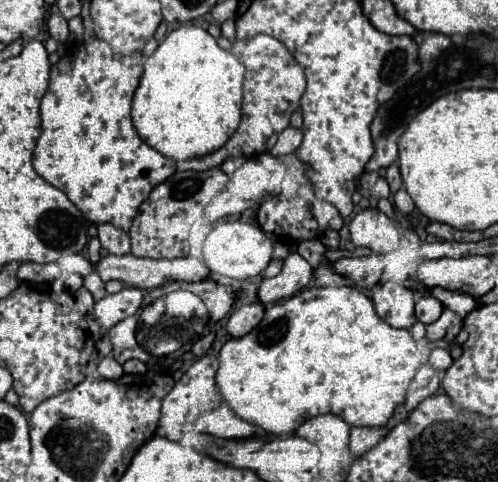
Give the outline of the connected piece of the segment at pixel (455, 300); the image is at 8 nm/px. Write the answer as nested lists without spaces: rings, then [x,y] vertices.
[[[435,288],[435,292],[429,292],[429,294],[435,296],[445,308],[459,314],[461,318],[467,316],[467,312],[471,312],[471,308],[477,306],[477,300],[463,292],[443,292],[443,288]]]

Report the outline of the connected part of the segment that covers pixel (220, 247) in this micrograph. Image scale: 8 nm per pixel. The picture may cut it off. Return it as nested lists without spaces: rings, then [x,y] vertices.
[[[241,220],[217,222],[213,230],[207,234],[203,244],[203,256],[207,268],[215,274],[223,274],[237,280],[259,276],[271,262],[271,254],[273,254],[273,238],[265,234],[259,226]]]

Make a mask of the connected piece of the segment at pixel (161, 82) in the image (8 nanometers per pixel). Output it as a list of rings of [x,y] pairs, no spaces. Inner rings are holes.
[[[183,24],[169,32],[143,64],[143,76],[133,96],[133,126],[151,148],[167,158],[207,156],[219,150],[240,124],[243,76],[243,64],[223,50],[207,30]]]

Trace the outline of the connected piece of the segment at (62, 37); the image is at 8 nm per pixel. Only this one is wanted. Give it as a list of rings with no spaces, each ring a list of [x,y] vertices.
[[[53,14],[47,20],[47,26],[49,26],[49,34],[51,34],[53,40],[57,40],[57,42],[65,42],[67,40],[69,28],[67,28],[67,20],[61,14]]]

